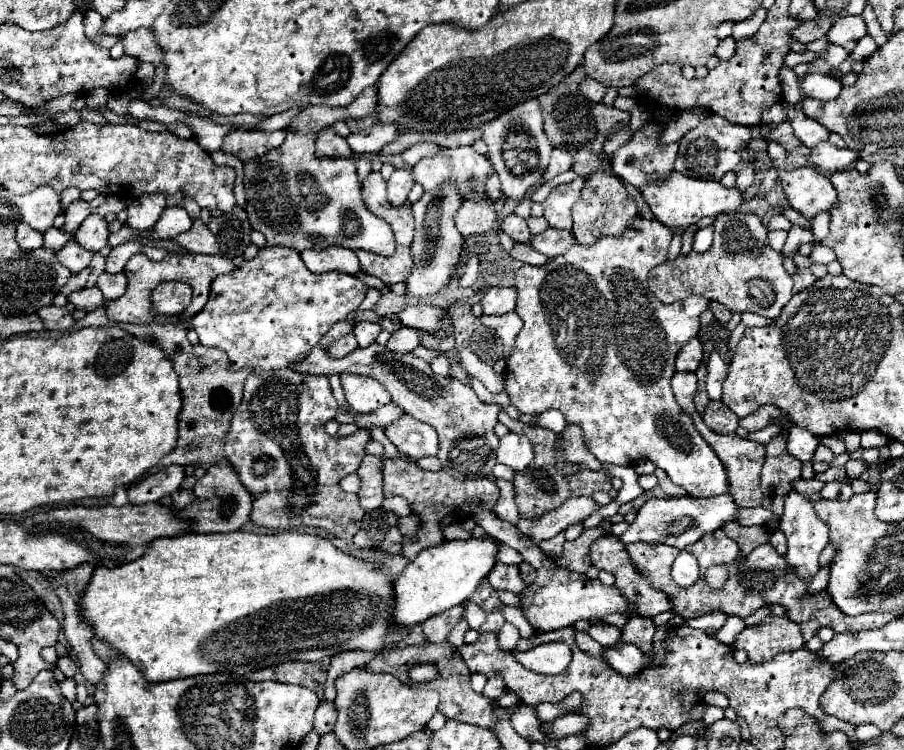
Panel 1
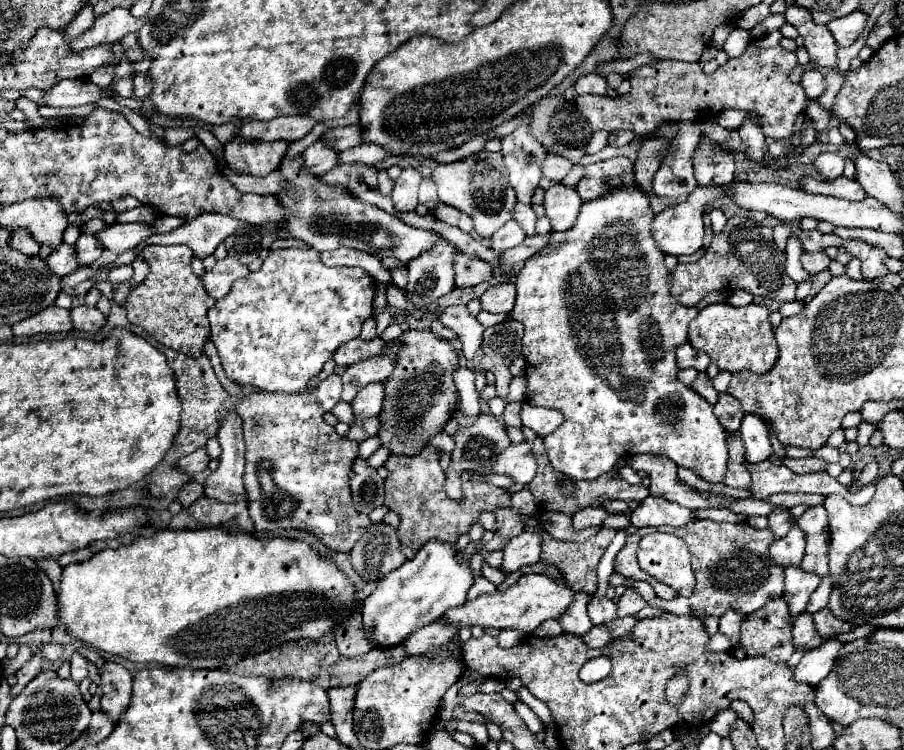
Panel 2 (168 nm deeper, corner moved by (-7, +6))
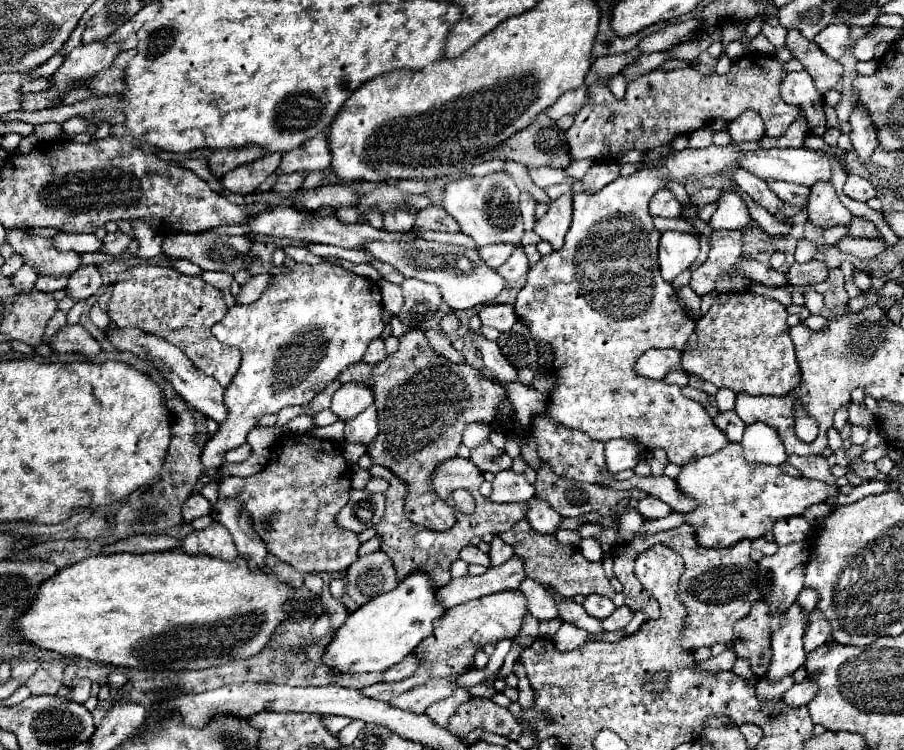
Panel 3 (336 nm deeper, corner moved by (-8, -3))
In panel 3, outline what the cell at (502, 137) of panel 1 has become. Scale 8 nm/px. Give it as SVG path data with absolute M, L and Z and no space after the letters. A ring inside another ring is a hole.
M521 192L519 196L519 210L521 210L521 216L523 216L523 222L525 222L525 230L531 230L533 224L535 224L535 198L529 194L529 192Z

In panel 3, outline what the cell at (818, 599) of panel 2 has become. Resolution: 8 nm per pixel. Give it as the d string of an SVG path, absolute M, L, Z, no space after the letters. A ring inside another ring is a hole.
M813 608L811 616L809 616L809 628L807 628L807 634L805 634L805 650L811 652L813 648L819 648L821 644L825 644L829 634L831 634L829 622L821 616L821 612L817 612Z

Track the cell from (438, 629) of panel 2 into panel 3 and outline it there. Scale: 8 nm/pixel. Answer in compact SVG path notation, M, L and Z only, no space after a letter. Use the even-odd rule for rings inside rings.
M409 654L405 656L405 660L401 660L401 664L395 664L393 668L389 668L389 672L383 674L383 682L397 682L397 680L405 680L409 678L415 670L417 670L417 654Z

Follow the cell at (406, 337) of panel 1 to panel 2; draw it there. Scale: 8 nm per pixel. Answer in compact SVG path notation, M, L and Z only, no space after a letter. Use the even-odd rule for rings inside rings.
M382 355L360 361L350 365L344 373L342 373L342 401L352 403L352 399L356 397L356 393L370 385L370 383L378 383L384 381L388 375L392 373L392 361L384 359Z

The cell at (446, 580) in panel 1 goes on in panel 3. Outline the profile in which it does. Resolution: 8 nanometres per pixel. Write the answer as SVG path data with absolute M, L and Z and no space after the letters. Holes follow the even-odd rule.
M417 570L399 582L391 592L379 594L371 602L359 606L347 616L345 624L333 636L329 648L325 650L323 662L335 672L375 672L387 670L401 662L403 656L411 654L417 644L431 634L431 624L445 612L437 604L437 584L435 580Z

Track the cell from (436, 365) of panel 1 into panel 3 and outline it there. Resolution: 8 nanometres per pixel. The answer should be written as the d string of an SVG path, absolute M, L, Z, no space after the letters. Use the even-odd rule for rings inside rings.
M481 422L467 424L465 432L463 432L463 444L467 448L475 448L489 438L489 432L491 432L491 426L487 426L487 424L481 424Z

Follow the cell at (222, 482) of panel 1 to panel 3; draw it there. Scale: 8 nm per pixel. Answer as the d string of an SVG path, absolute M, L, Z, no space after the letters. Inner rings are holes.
M213 522L205 530L191 532L181 540L181 548L187 554L209 554L223 560L235 560L239 556L233 538L221 522Z

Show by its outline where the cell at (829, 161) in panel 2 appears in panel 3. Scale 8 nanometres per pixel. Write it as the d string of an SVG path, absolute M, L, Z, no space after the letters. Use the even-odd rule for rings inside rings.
M819 180L811 186L811 196L807 202L807 214L813 224L819 228L825 226L837 226L837 224L849 224L853 214L843 206L839 200L835 188L831 182Z

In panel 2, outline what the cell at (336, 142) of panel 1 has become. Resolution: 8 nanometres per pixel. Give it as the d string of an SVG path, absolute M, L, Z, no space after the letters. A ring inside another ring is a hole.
M316 141L314 145L310 145L310 147L302 153L302 157L304 157L302 167L304 167L308 173L312 173L312 175L320 175L320 173L330 171L332 167L338 165L338 161L336 161L338 155L336 155L336 151L332 151L330 147L324 147L324 143L320 143L320 141Z

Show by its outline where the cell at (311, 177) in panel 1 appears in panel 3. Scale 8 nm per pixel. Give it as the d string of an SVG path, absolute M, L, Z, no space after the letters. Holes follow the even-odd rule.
M419 238L409 242L373 240L373 244L365 244L363 250L373 258L395 266L405 278L419 278L423 282L439 284L445 304L453 310L467 310L477 304L487 304L505 288L505 280L479 258L475 248L427 242Z

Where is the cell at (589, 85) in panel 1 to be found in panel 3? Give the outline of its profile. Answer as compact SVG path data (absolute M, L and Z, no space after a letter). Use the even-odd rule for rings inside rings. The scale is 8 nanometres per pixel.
M581 86L581 88L577 88L577 90L573 90L573 92L565 92L549 110L547 110L547 114L549 114L549 118L551 120L559 120L561 116L565 116L565 114L577 114L579 112L579 108L581 106L585 106L589 102L589 90L587 90L587 86Z

